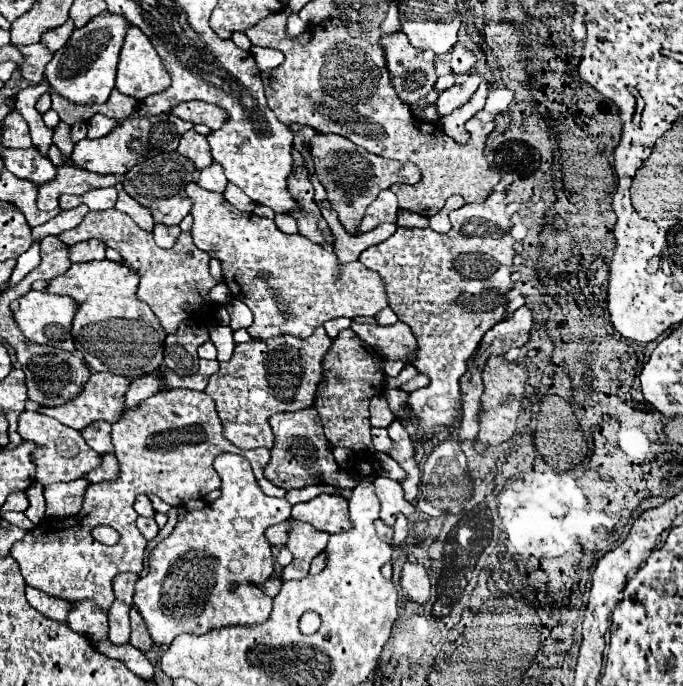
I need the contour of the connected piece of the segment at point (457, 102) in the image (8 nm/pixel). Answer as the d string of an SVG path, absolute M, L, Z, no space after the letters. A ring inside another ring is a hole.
M469 76L469 82L459 84L459 88L447 88L445 92L439 94L437 112L441 116L445 116L445 114L451 114L455 108L461 108L477 92L479 84L481 84L479 76ZM461 86L465 86L465 88L461 88Z

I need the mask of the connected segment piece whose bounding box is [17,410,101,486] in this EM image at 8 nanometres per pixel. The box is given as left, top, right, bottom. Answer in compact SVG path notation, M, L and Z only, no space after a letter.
M23 410L19 414L17 422L17 432L23 440L33 440L37 444L33 462L37 466L37 482L47 486L53 482L69 482L75 478L81 478L85 472L97 468L101 464L101 456L83 442L81 434L65 424L59 424L57 420L43 416L41 412L35 410Z

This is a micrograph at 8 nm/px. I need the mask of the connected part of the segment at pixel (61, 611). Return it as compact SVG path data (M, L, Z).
M27 586L25 594L27 594L29 604L33 608L37 608L43 616L47 616L51 620L57 620L57 622L67 620L67 612L71 612L71 602L55 598L55 596L47 596L45 592L39 592L39 590L31 588L31 586Z

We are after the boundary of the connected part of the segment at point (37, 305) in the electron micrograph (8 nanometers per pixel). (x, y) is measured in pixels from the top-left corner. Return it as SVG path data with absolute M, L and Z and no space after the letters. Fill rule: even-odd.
M27 292L25 296L11 302L11 312L17 328L21 328L23 336L33 344L49 344L55 348L63 348L73 352L73 338L71 338L71 320L75 314L75 300L69 296L57 296L47 292Z

